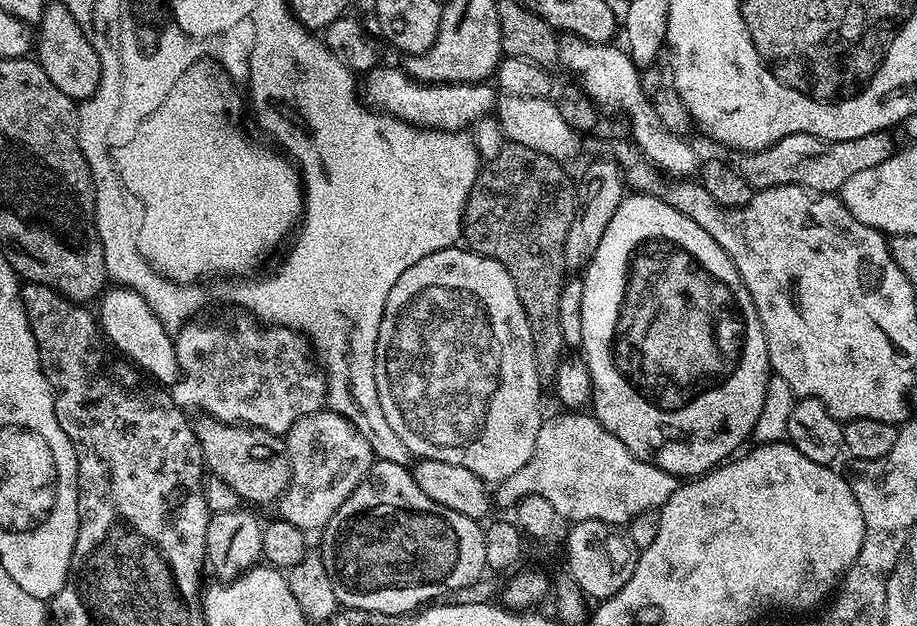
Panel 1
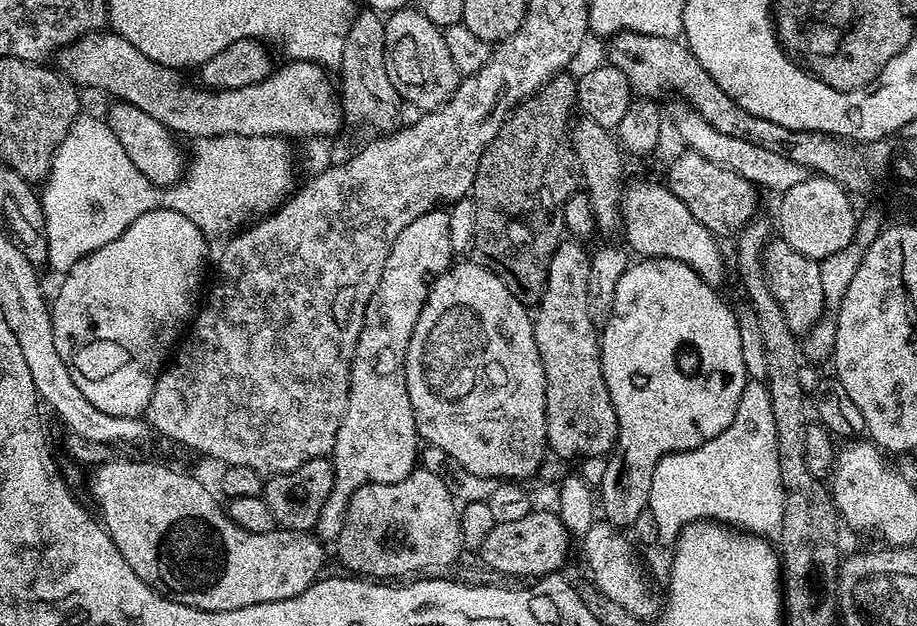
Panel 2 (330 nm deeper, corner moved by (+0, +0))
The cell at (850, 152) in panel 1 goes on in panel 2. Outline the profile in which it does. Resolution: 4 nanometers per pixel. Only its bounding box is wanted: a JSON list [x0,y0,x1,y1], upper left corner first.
[666,150,758,238]

